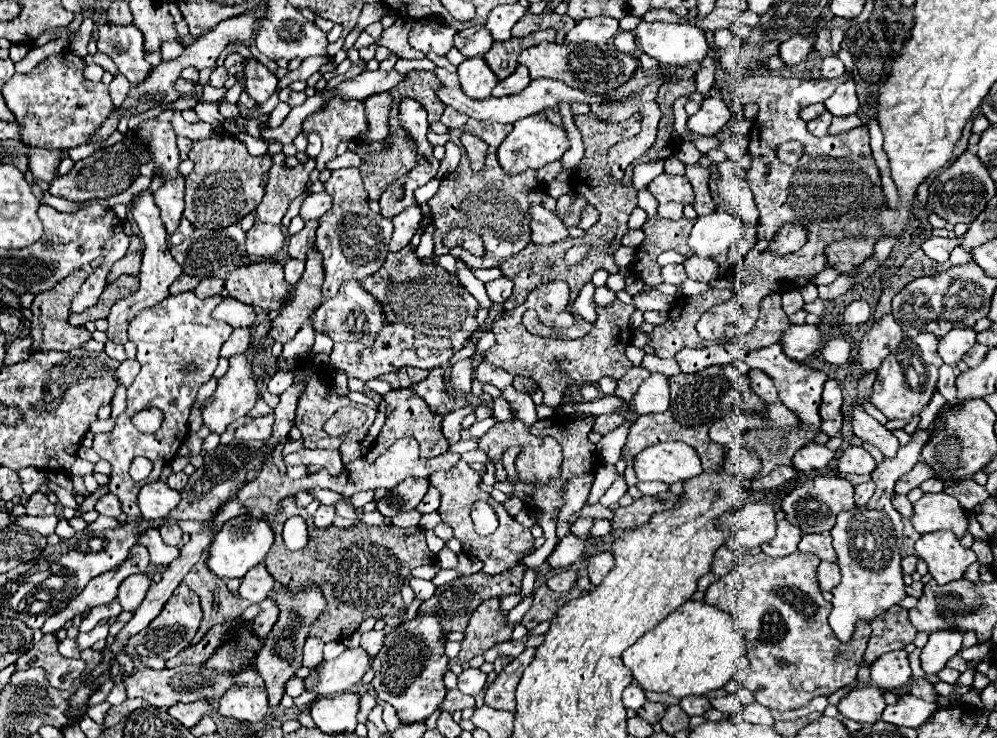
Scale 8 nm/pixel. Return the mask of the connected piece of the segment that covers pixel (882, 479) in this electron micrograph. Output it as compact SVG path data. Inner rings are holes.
M931 428L917 432L907 446L899 448L893 460L883 460L883 464L873 470L871 478L877 484L877 490L863 508L855 506L853 510L837 514L837 524L831 530L831 536L843 578L833 590L833 612L829 614L829 624L841 642L851 640L859 622L873 622L907 596L899 554L899 544L903 542L903 520L891 506L891 496L895 482L921 460L921 446L925 446L929 436Z

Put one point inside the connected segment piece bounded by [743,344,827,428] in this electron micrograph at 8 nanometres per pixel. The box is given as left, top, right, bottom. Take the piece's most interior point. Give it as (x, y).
(800, 387)

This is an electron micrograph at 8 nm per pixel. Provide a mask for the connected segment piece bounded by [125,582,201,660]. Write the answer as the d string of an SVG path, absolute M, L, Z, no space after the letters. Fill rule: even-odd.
M181 582L175 588L173 596L167 600L167 606L163 606L161 614L147 626L147 630L141 630L139 634L129 638L125 652L129 656L161 656L163 660L169 660L191 644L191 640L199 628L199 622L201 622L199 596L185 582Z

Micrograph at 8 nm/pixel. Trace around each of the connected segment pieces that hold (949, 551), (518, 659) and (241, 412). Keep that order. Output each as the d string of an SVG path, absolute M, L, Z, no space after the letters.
M951 532L923 534L915 542L915 552L927 562L931 576L939 584L947 584L957 578L963 578L967 566L977 560L975 552L963 548L955 538L955 534Z
M525 648L519 656L515 656L507 668L497 676L497 680L485 692L485 704L495 710L515 712L515 688L523 676L523 670L535 658L535 648Z
M245 354L229 358L229 364L227 374L219 378L215 400L201 408L203 422L213 434L223 434L231 422L247 416L259 398L253 370Z

